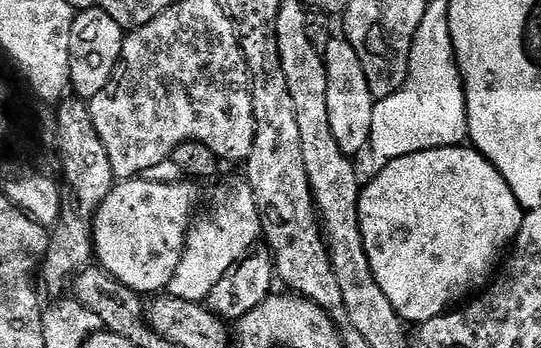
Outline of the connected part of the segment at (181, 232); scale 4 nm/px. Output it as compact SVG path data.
M144 176L117 181L92 222L95 261L141 296L163 291L178 268L190 223L197 213L196 190L192 186L184 180L149 182Z

